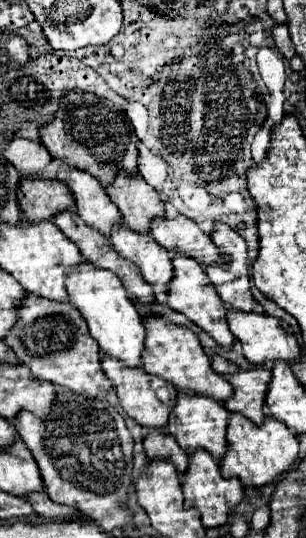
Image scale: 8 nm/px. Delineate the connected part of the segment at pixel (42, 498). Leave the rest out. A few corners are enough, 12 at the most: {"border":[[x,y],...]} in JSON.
{"border":[[46,493],[26,499],[50,521],[78,517],[78,509],[54,503]]}

